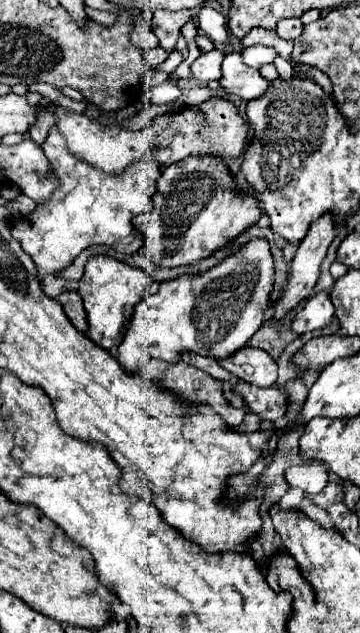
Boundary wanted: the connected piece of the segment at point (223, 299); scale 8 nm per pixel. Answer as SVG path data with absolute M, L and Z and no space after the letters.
M252 239L242 249L228 253L222 263L210 267L204 273L180 275L178 279L162 281L158 291L144 297L134 308L132 321L124 335L124 341L118 349L118 363L136 373L138 367L148 361L148 357L158 357L164 361L178 361L178 355L184 351L194 351L208 357L228 357L236 349L242 349L250 337L260 329L270 307L270 293L274 283L274 257L270 253L270 243L266 239Z

